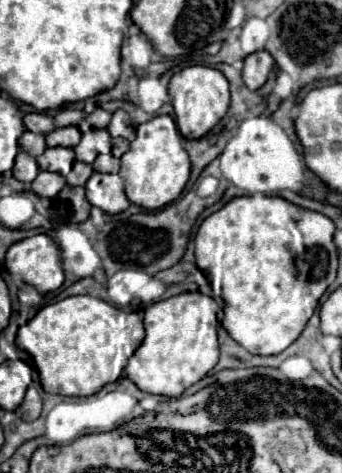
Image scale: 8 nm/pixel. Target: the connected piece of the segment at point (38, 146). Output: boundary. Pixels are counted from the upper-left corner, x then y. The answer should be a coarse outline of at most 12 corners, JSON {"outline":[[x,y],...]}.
{"outline":[[23,132],[19,146],[33,158],[45,152],[45,136]]}

